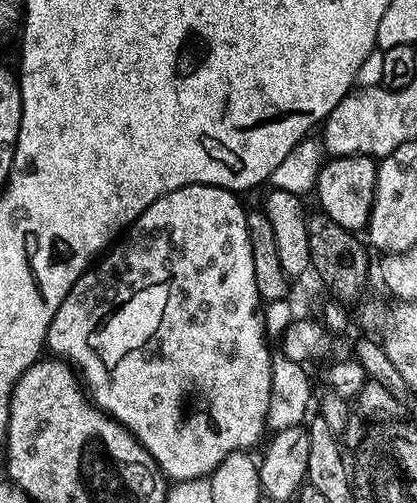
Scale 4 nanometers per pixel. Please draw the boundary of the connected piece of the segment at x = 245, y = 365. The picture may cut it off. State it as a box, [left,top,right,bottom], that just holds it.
[46,184,272,482]

